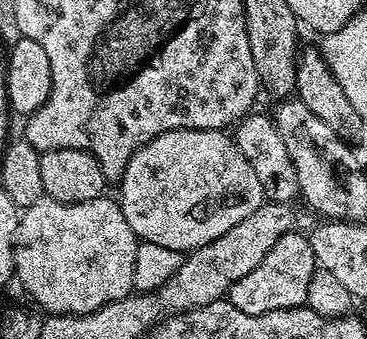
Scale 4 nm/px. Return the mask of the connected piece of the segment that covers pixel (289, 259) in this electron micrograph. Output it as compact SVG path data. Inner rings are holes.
M302 232L282 235L252 272L232 284L228 301L248 316L304 306L308 296L308 280L312 280L315 269L309 237Z

